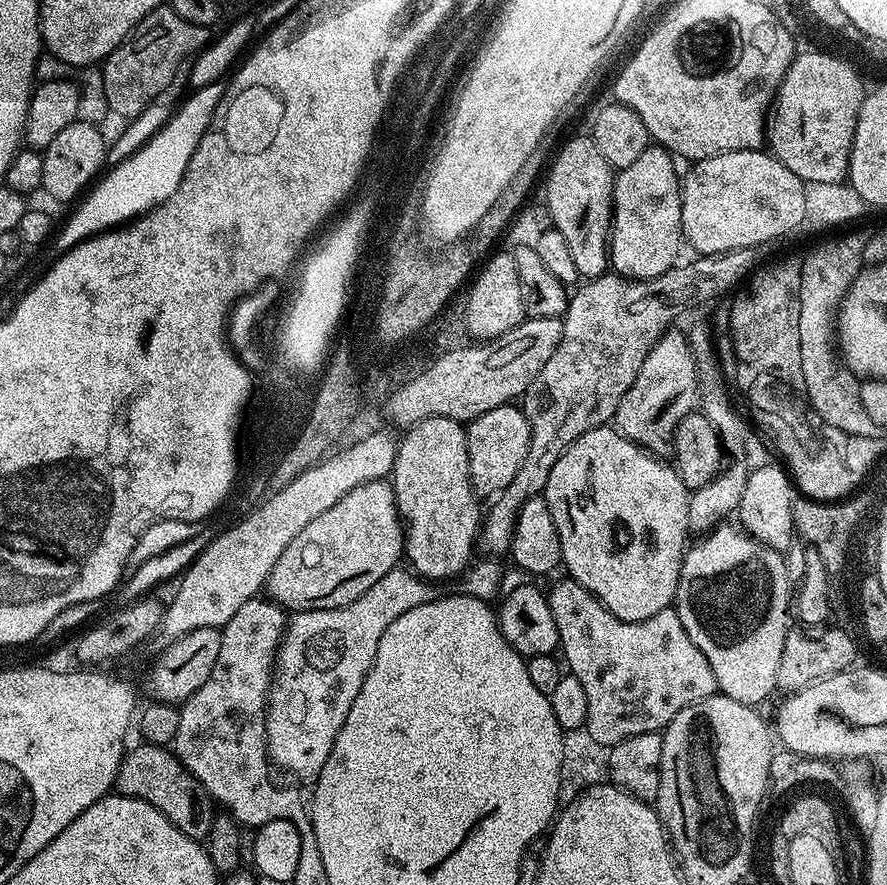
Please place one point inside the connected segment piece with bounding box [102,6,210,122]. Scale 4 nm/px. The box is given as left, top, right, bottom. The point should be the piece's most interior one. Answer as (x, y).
(160, 51)

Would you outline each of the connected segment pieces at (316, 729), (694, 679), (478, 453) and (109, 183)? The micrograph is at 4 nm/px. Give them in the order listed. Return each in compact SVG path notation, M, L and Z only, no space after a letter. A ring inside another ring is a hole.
M407 567L390 569L362 598L341 608L297 612L287 621L276 666L268 708L264 711L264 729L268 739L268 759L277 769L300 780L315 781L322 770L358 690L374 662L378 642L394 618L406 610L437 599L429 581L419 578ZM280 767L280 768L279 768Z
M563 578L547 591L548 605L558 629L559 647L569 673L578 678L586 693L587 722L584 729L598 745L611 748L634 734L657 732L667 727L682 709L695 701L715 695L714 672L706 656L691 642L675 607L663 608L658 614L636 623L627 623L610 614L581 584Z
M517 405L495 407L494 410L469 421L466 434L472 489L477 497L495 497L512 482L527 455L530 440L528 419Z
M221 79L212 85L206 85L205 88L197 88L191 94L193 96L177 112L175 110L169 115L164 127L148 143L120 164L111 165L91 185L87 195L75 205L77 206L76 213L65 222L61 232L59 229L55 233L54 244L56 240L57 253L69 252L83 240L103 234L143 216L158 205L165 204L170 194L178 190L184 172L190 166L190 158L198 142L206 134L212 117L216 115L217 106L225 98L226 84Z

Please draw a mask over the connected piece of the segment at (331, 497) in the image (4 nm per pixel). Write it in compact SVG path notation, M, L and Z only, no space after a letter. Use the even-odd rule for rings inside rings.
M372 432L369 436L362 437L361 440L353 439L349 450L344 452L345 456L339 456L335 460L323 463L323 467L308 472L305 480L291 483L284 489L278 490L273 496L267 497L260 504L265 503L261 508L254 509L245 520L238 521L233 528L226 529L221 536L213 535L205 549L197 554L196 559L179 577L180 585L177 586L176 593L172 596L172 605L169 603L164 610L162 632L165 632L168 638L175 638L185 636L190 630L223 629L224 624L230 622L230 618L234 618L234 614L238 614L238 606L242 606L242 602L253 599L259 593L256 591L259 588L261 591L267 585L270 570L274 570L274 562L278 562L278 558L282 558L282 550L286 550L286 546L290 546L290 542L294 542L294 538L298 538L298 533L306 526L310 526L310 522L314 522L314 518L318 518L318 514L330 510L330 506L334 506L334 502L346 498L346 494L350 494L350 490L354 490L366 482L383 480L391 473L397 443L397 437L395 435L392 437L388 432Z

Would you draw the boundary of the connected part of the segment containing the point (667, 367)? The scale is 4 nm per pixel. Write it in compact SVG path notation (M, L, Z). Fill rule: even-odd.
M672 326L660 334L660 338L642 362L633 384L618 402L614 427L627 440L633 440L639 448L657 458L672 456L672 435L682 418L690 414L698 404L698 373L695 358L687 335Z

